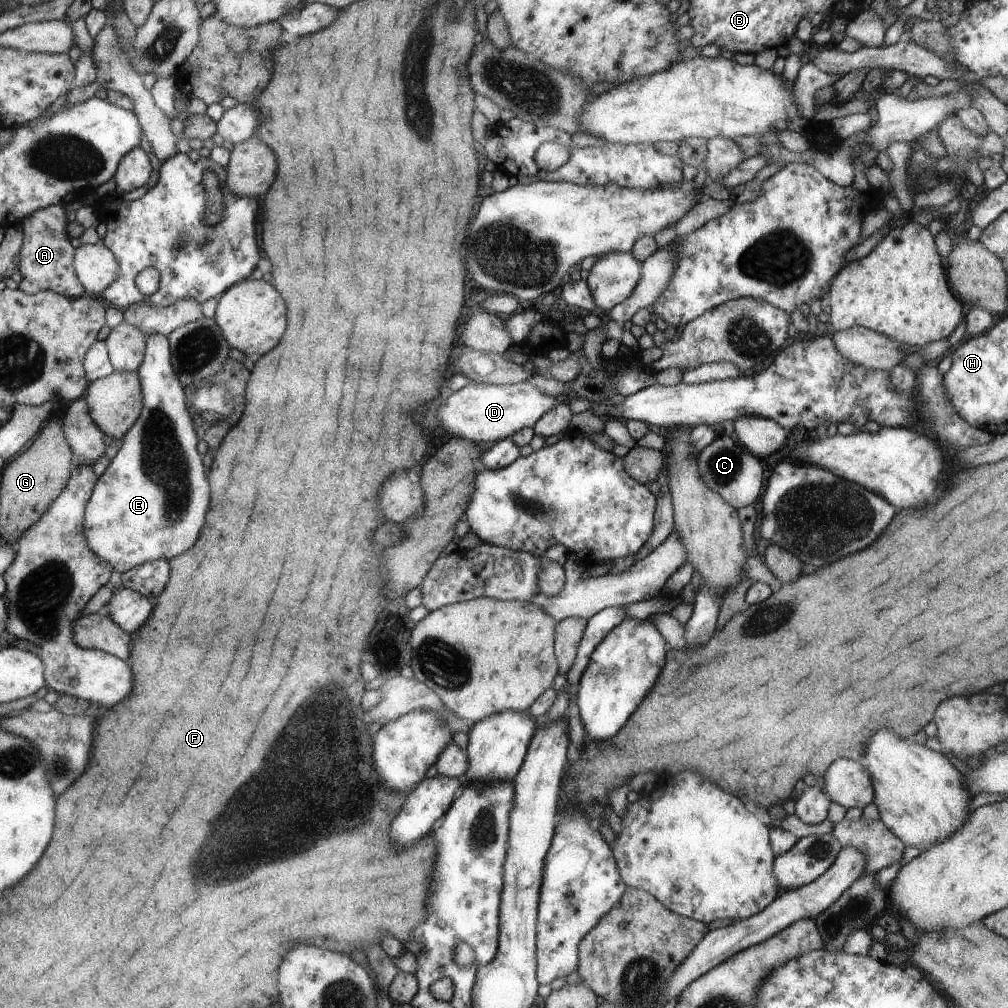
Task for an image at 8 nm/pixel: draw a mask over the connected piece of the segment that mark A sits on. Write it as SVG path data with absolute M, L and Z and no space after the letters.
M62 203L38 209L22 220L23 245L19 252L20 262L17 263L17 270L22 274L18 289L22 292L33 295L40 291L52 291L78 298L85 294L73 265L76 249L70 243L71 237L66 229L69 222L69 213Z

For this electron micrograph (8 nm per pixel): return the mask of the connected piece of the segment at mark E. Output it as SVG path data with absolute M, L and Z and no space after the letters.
M162 333L149 334L145 358L137 373L144 393L144 407L137 422L123 436L120 450L97 478L85 512L87 541L93 551L104 557L120 574L148 561L169 561L192 548L204 526L204 516L210 502L210 486L202 466L202 456L198 454L196 426L187 409L187 390L174 372L168 336Z

